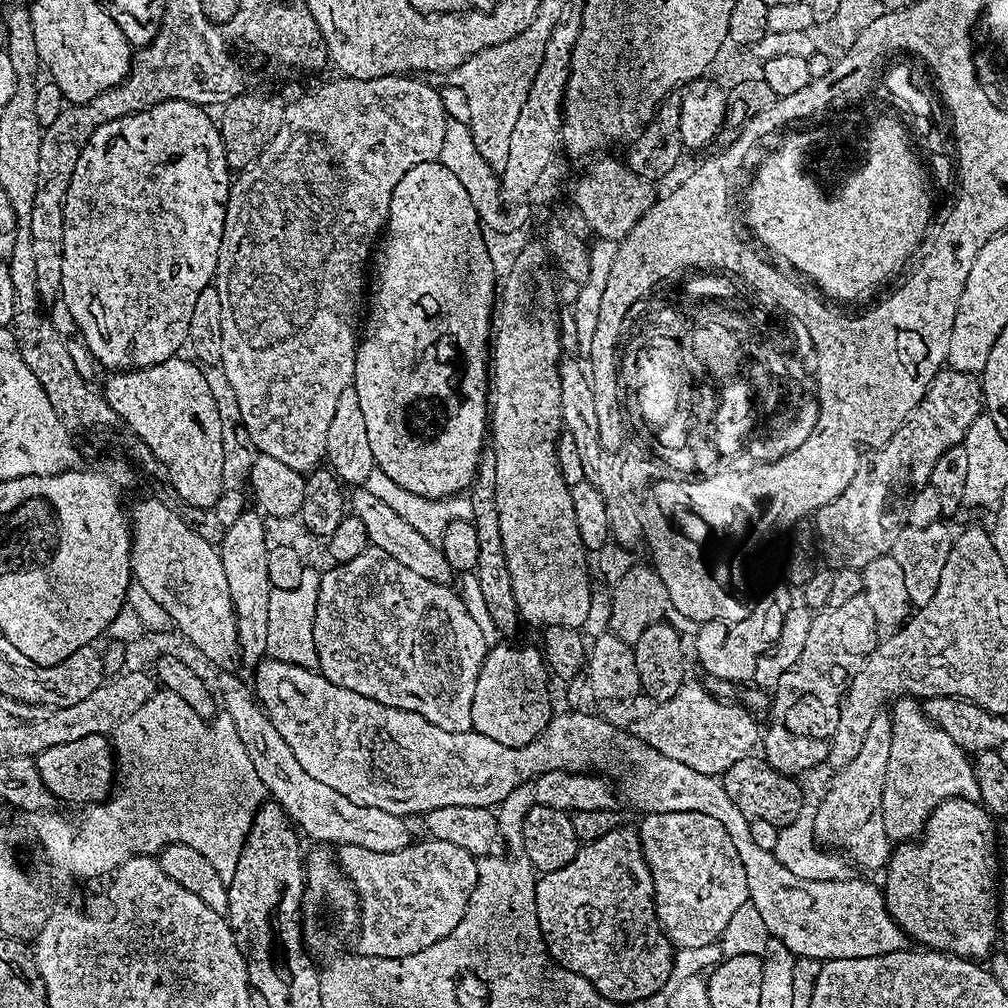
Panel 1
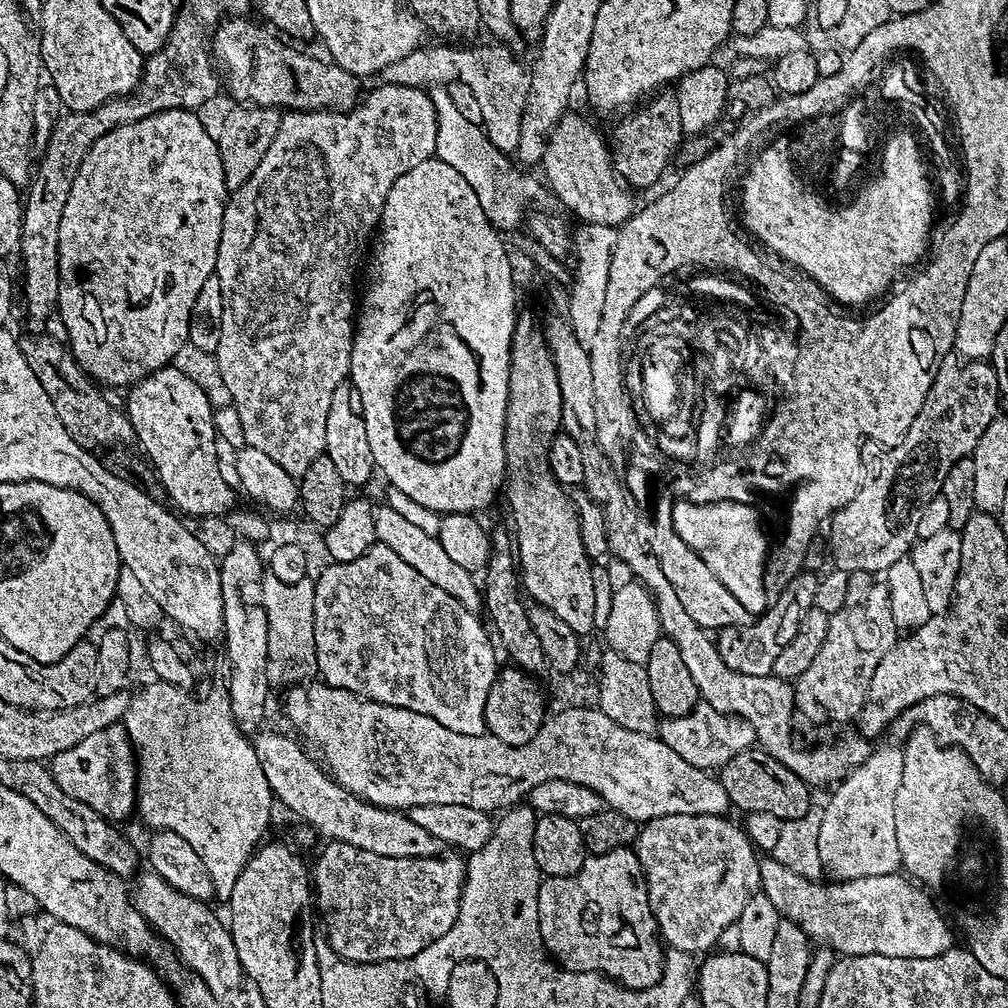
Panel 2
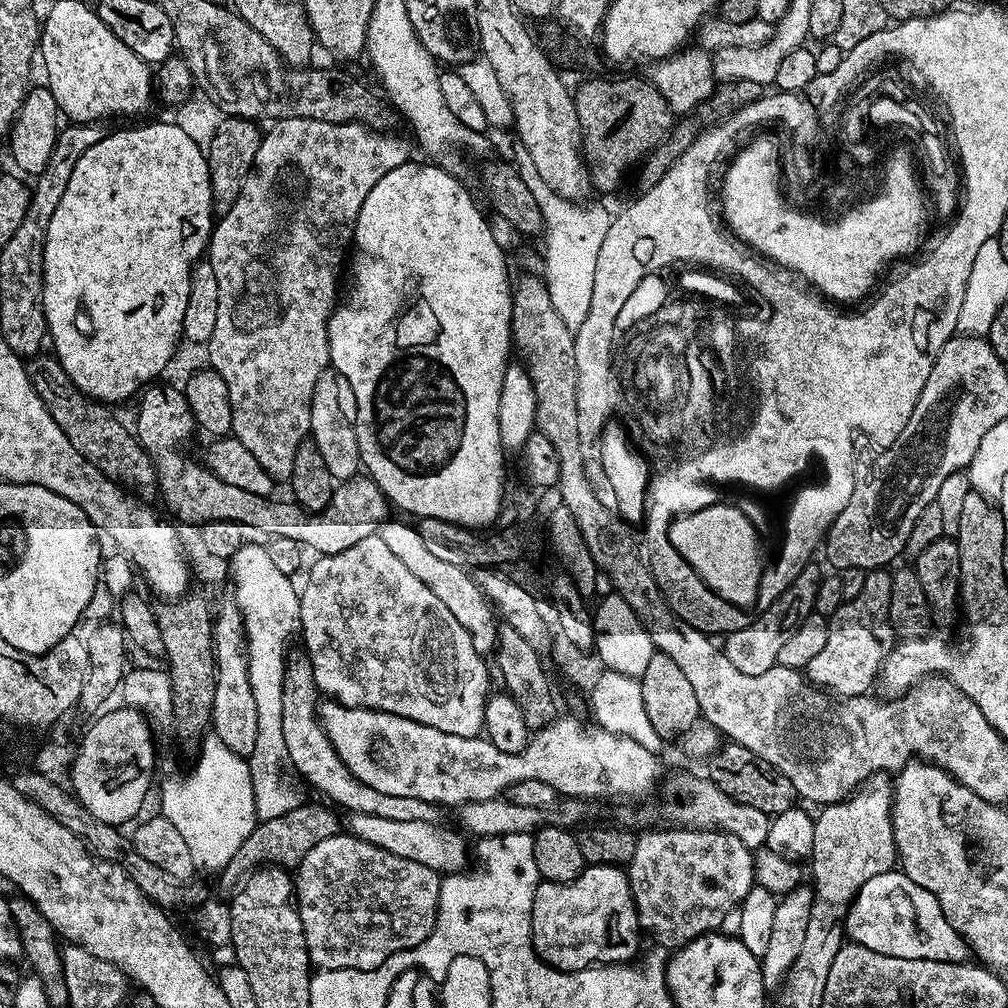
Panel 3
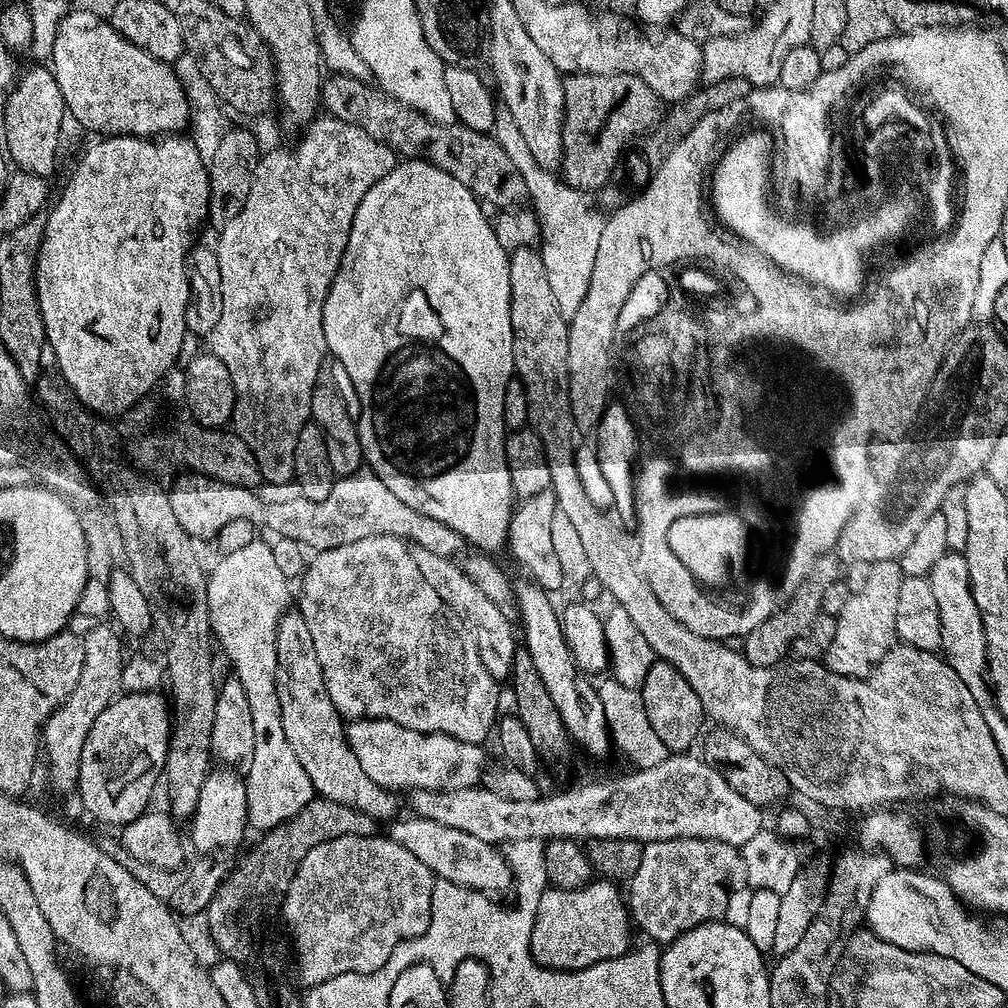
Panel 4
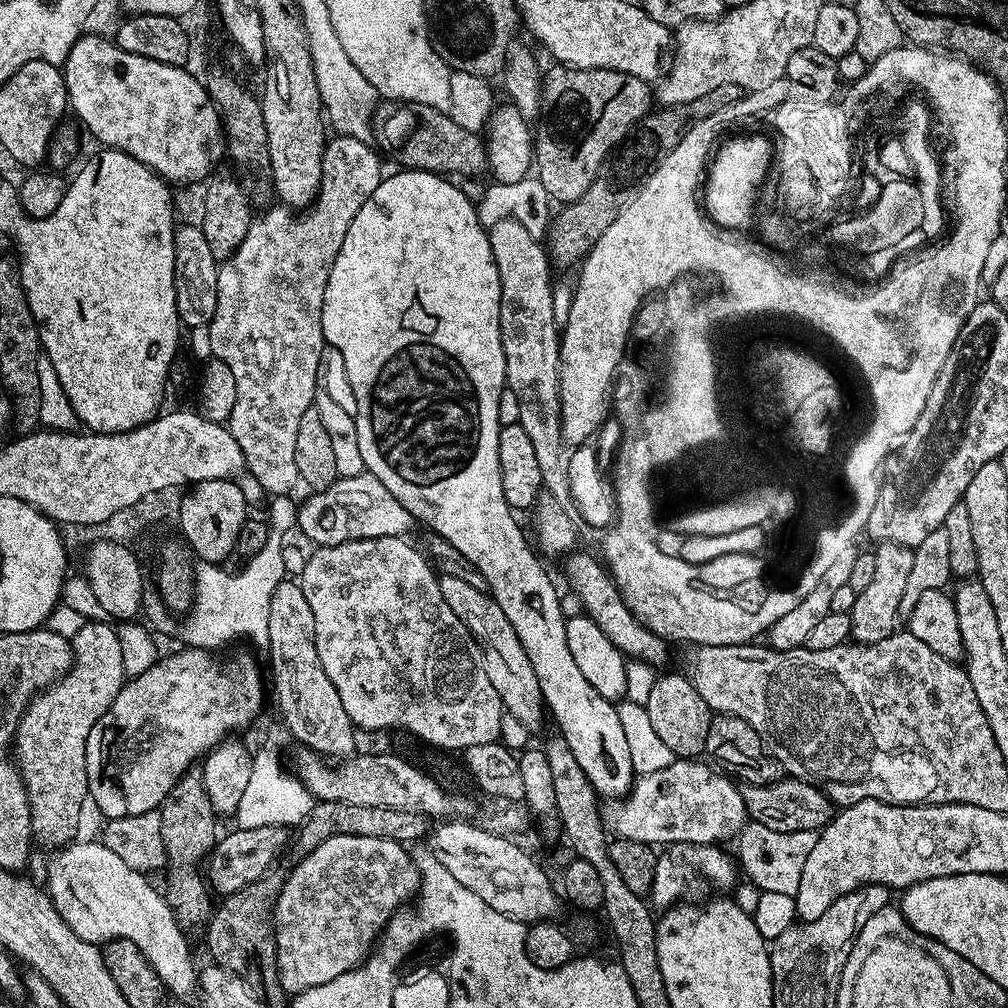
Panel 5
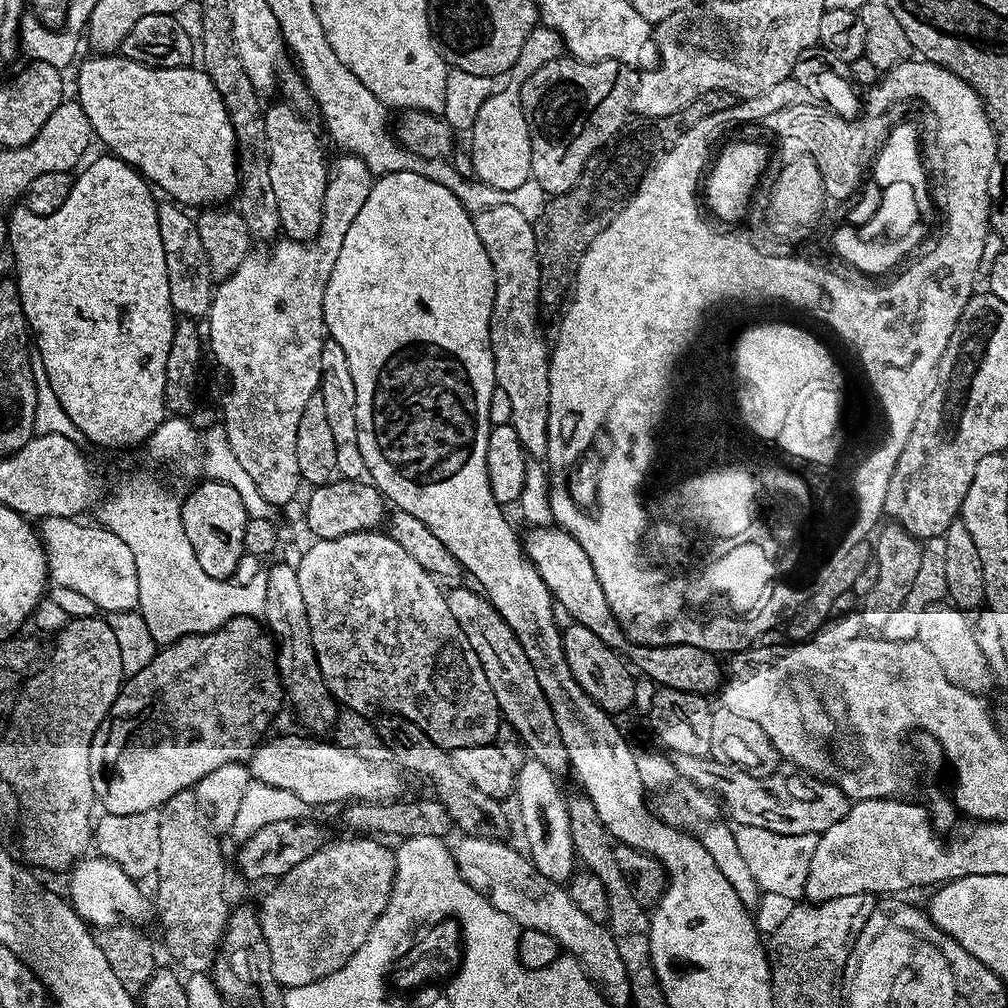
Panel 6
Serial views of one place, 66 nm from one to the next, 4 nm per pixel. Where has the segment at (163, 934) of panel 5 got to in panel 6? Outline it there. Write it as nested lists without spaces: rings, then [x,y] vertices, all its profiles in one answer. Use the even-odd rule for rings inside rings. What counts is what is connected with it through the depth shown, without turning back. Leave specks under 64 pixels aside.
[[[103,858],[95,859],[81,859],[71,869],[72,877],[68,880],[66,896],[72,909],[82,917],[85,924],[96,930],[125,922],[144,922],[140,920],[146,919],[148,912],[150,916],[150,900],[140,893],[141,885],[131,880],[122,866]]]

